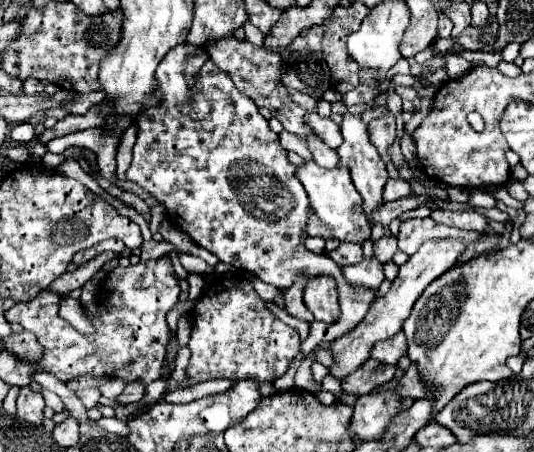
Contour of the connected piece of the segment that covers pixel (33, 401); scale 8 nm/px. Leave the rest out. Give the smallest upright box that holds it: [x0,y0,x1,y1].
[16,387,45,425]

